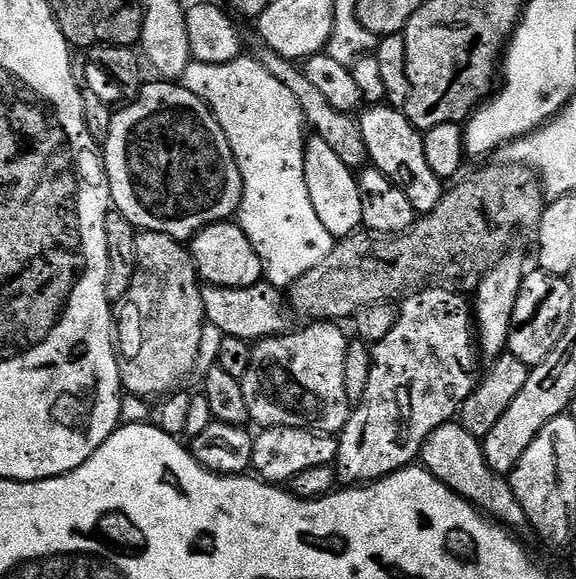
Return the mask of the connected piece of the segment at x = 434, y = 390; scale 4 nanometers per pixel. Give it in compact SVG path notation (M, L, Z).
M428 287L403 298L393 331L389 331L389 335L385 335L385 339L378 341L371 350L365 399L354 406L346 427L337 437L337 477L344 486L358 487L382 481L390 473L414 466L420 460L425 439L429 439L437 427L458 418L460 407L465 399L469 399L481 376L481 350L477 344L473 305L463 297L466 296L462 292L451 287Z

